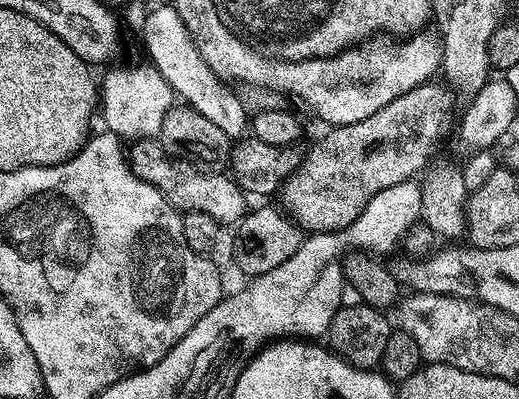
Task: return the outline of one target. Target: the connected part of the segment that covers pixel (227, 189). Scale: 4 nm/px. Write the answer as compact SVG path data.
M141 139L132 142L129 147L129 162L133 173L141 177L149 185L153 185L165 196L176 211L182 213L192 211L193 213L209 213L221 225L238 224L239 220L249 210L248 196L235 183L227 173L216 173L214 171L202 171L200 167L194 167L183 159L176 159L174 155L158 153L151 155L152 140Z

